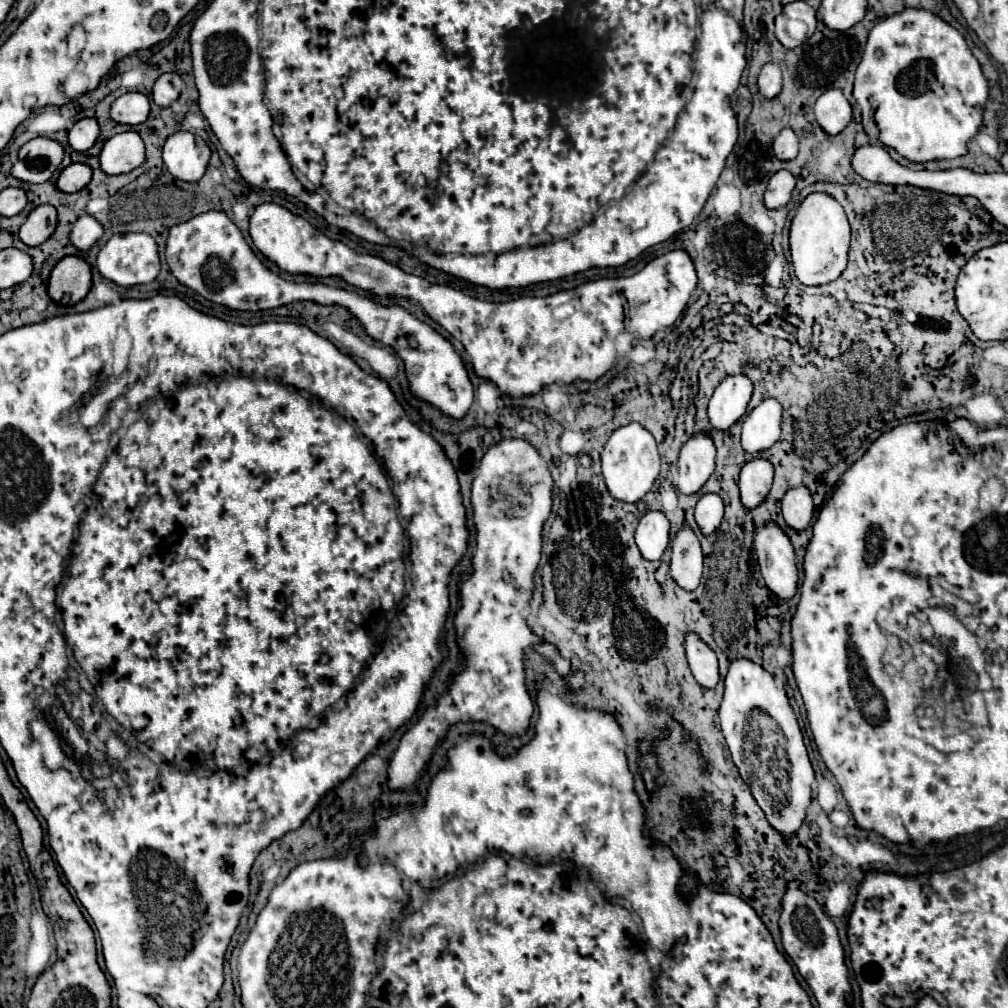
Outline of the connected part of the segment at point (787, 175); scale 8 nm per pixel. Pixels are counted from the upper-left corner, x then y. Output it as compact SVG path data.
M779 170L771 176L769 186L765 190L765 206L767 208L783 208L791 200L791 192L795 188L795 176L787 170Z

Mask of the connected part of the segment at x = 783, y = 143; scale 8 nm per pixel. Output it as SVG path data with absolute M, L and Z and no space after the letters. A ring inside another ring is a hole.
M785 128L779 132L779 136L773 140L773 152L779 160L793 160L799 152L799 140L791 128Z

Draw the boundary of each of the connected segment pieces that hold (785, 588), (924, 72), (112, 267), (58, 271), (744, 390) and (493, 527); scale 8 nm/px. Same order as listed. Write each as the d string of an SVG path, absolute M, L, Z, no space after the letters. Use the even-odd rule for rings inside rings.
M777 524L761 526L755 534L755 552L767 588L779 598L789 600L797 592L799 570L793 546Z
M905 8L899 14L893 14L893 16L885 18L885 20L879 20L873 26L873 30L869 32L869 38L867 38L867 44L865 44L865 50L863 50L861 64L857 66L857 72L855 72L853 98L855 98L857 106L861 108L861 122L863 122L863 128L867 132L867 136L871 140L881 142L883 146L889 146L889 148L897 150L903 158L907 158L911 162L925 164L925 162L933 162L933 160L951 160L951 158L957 158L957 156L965 156L967 150L969 150L967 148L967 140L971 140L977 134L977 130L981 128L983 108L985 108L987 96L989 96L989 82L983 76L983 70L981 70L977 58L967 48L965 38L961 36L959 30L955 30L951 24L947 24L945 20L941 20L937 14L933 14L929 10L923 10L923 8Z
M113 234L107 244L99 250L97 270L103 278L115 282L117 286L149 284L159 274L159 254L157 244L149 234Z
M65 256L49 276L49 298L61 304L63 296L69 296L69 306L87 296L91 288L91 268L79 256Z
M743 374L727 376L725 380L721 380L707 406L707 416L713 430L729 430L745 414L751 392L753 384Z
M519 438L501 440L485 452L471 488L477 528L477 544L471 556L473 572L459 582L459 608L453 618L455 638L463 652L463 670L453 676L447 692L403 734L389 764L391 788L413 788L431 758L433 746L459 720L481 720L513 736L521 736L527 730L533 700L523 678L525 648L535 644L537 652L551 660L559 674L569 678L571 688L583 686L583 672L573 674L569 662L559 656L555 646L541 642L523 618L533 590L533 572L541 558L541 530L551 512L551 490L553 480L547 464L529 442Z

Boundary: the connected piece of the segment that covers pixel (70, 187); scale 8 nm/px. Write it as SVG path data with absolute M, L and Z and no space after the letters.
M71 164L67 166L59 178L57 178L57 188L61 192L79 192L83 190L91 180L91 168L87 164Z

